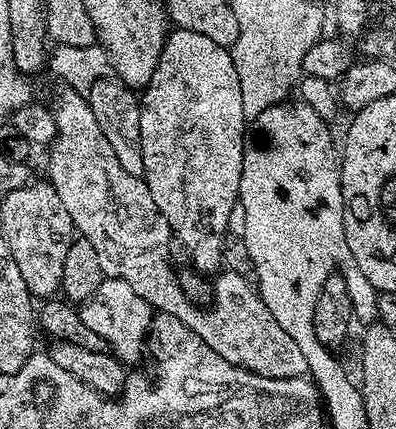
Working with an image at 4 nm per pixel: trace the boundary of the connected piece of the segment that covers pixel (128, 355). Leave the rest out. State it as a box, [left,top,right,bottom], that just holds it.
[79,277,155,367]

